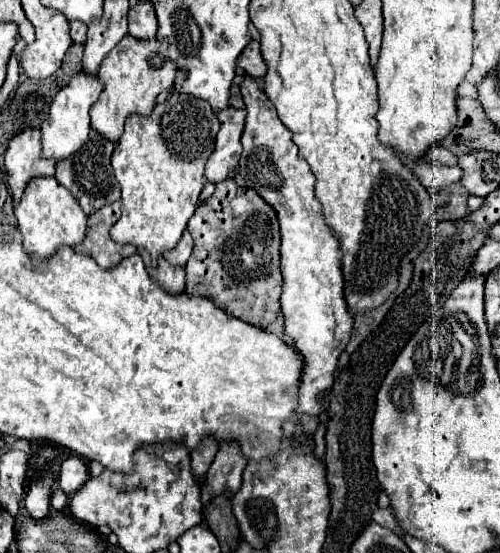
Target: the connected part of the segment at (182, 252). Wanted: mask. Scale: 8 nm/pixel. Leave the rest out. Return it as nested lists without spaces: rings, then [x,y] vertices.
[[[188,232],[182,234],[182,240],[178,242],[178,246],[172,250],[172,252],[166,252],[164,258],[170,262],[170,264],[178,264],[178,266],[186,266],[188,260],[192,256],[192,238]]]

